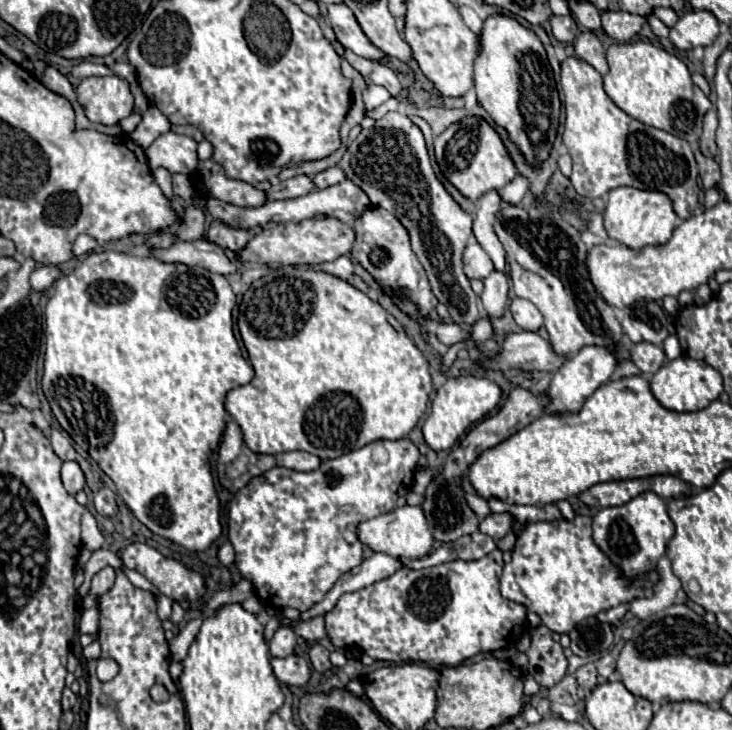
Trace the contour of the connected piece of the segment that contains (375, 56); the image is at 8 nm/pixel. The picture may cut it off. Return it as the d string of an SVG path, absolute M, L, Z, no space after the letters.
M343 4L343 6L327 6L327 20L331 22L331 28L333 28L337 40L339 40L345 48L353 50L357 56L363 56L363 58L367 58L367 60L371 60L371 62L381 62L381 60L387 58L387 56L385 56L377 46L373 46L371 40L363 34L363 30L361 30L355 14L353 14L345 4Z

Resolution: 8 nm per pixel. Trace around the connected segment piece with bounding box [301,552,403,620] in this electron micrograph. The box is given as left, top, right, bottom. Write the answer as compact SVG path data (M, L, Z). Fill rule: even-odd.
M373 554L371 558L365 558L359 566L355 566L355 570L349 570L347 574L343 574L343 578L339 578L339 582L335 582L335 586L327 592L327 596L323 598L323 602L311 606L309 610L301 612L303 620L315 618L315 616L323 616L329 610L333 610L333 606L337 604L337 600L345 594L345 592L357 592L361 588L371 586L377 580L383 580L387 576L391 576L399 566L403 566L397 558L387 556L387 554Z

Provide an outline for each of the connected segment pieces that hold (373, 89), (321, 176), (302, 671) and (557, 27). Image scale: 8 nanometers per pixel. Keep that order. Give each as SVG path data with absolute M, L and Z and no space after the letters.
M369 84L363 92L363 102L365 102L367 110L375 110L377 106L381 106L389 98L391 98L391 94L383 86L377 86L377 84Z
M331 166L331 168L315 174L313 178L315 178L315 188L329 188L333 184L343 182L345 180L345 174L343 174L343 170L339 166Z
M291 654L287 658L273 658L271 666L273 666L277 680L289 686L305 686L311 678L307 660L297 654Z
M555 16L555 18L551 18L551 30L559 42L571 42L577 34L577 24L569 22L563 16Z

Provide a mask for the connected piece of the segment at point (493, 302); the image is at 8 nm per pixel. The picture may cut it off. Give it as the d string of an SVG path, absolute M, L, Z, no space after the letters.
M493 270L491 276L485 278L483 282L485 282L485 290L481 294L481 302L491 316L501 318L507 310L507 292L509 292L507 274Z

